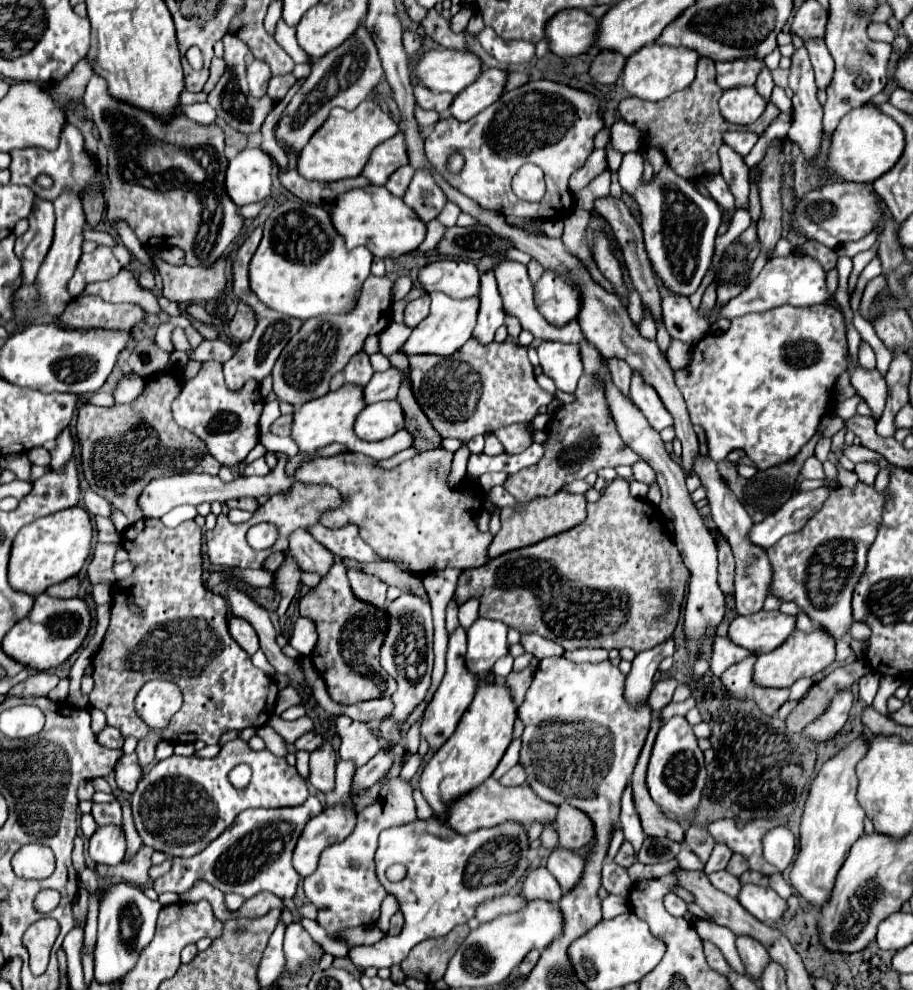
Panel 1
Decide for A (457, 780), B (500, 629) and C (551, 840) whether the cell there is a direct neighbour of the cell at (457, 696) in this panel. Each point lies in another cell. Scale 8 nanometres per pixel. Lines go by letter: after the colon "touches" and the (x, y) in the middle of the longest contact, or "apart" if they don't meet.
A: touches (461, 716)
B: touches (464, 658)
C: apart

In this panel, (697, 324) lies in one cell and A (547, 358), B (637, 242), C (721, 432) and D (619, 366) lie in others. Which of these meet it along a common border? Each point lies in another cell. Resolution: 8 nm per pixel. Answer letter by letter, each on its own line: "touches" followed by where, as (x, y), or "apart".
A: apart
B: touches (662, 317)
C: touches (702, 338)
D: apart

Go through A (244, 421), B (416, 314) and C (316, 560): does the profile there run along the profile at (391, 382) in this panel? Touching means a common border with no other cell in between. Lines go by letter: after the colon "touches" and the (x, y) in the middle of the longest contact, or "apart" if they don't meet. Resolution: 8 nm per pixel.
A: apart
B: apart
C: apart

